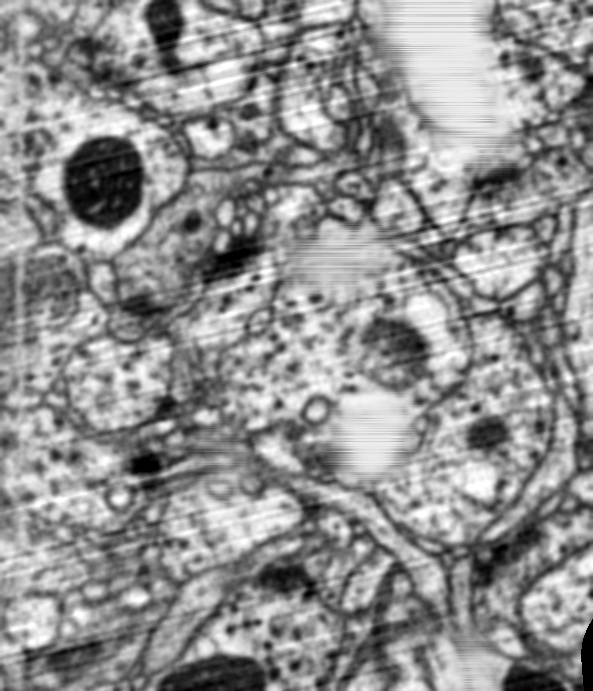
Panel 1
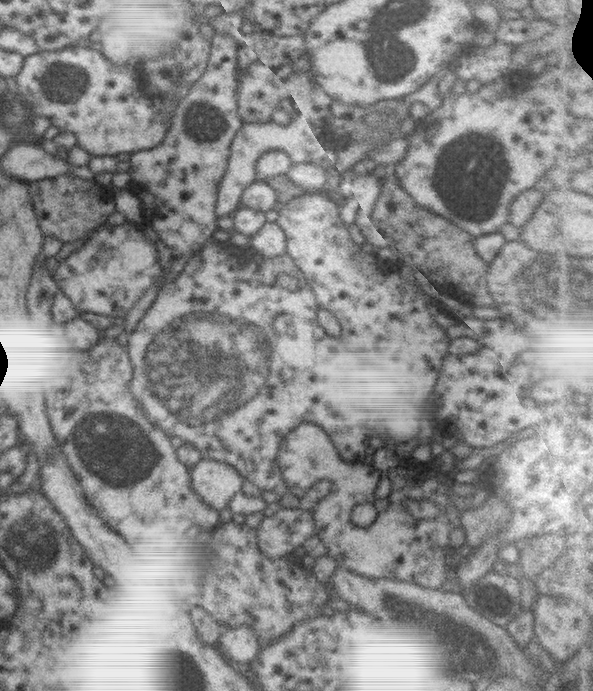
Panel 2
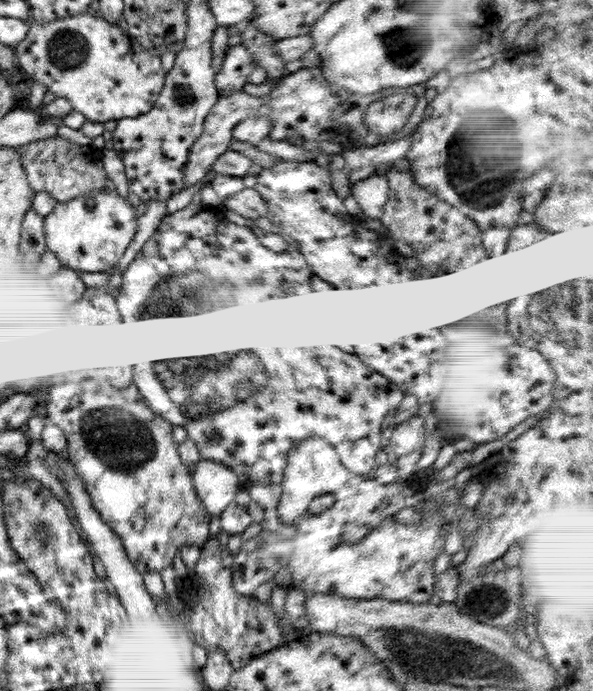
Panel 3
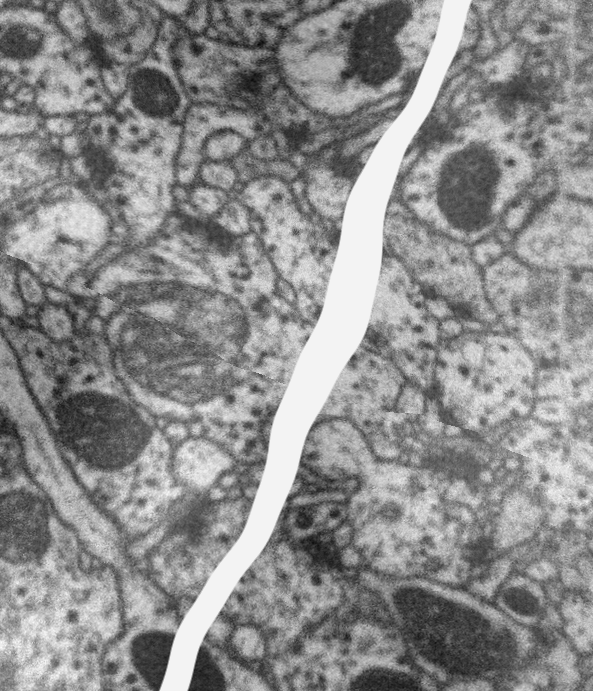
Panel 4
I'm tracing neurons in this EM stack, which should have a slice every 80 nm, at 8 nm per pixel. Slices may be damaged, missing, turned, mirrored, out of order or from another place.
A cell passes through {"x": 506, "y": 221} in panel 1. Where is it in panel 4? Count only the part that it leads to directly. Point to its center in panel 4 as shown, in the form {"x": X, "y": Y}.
{"x": 12, "y": 166}

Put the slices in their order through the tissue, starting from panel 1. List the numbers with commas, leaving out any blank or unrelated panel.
1, 3, 2, 4

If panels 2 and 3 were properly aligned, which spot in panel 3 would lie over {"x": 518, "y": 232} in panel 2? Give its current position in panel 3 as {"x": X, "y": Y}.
{"x": 525, "y": 219}

